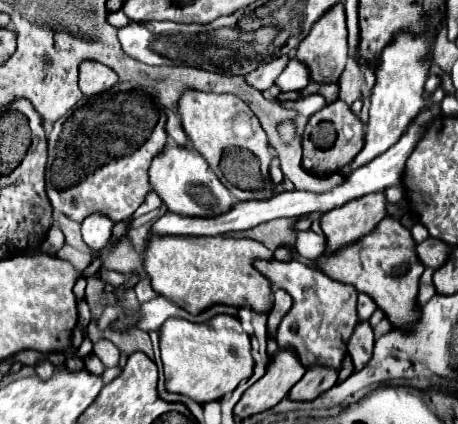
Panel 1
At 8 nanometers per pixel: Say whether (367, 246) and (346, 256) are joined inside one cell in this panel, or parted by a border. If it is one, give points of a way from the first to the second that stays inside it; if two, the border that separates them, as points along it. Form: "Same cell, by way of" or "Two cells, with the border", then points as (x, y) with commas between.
Same cell, by way of (356, 249)

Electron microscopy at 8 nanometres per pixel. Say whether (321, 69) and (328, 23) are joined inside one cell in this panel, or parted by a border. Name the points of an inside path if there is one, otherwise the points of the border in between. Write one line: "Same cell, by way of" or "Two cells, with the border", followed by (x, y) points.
Same cell, by way of (333, 53)

